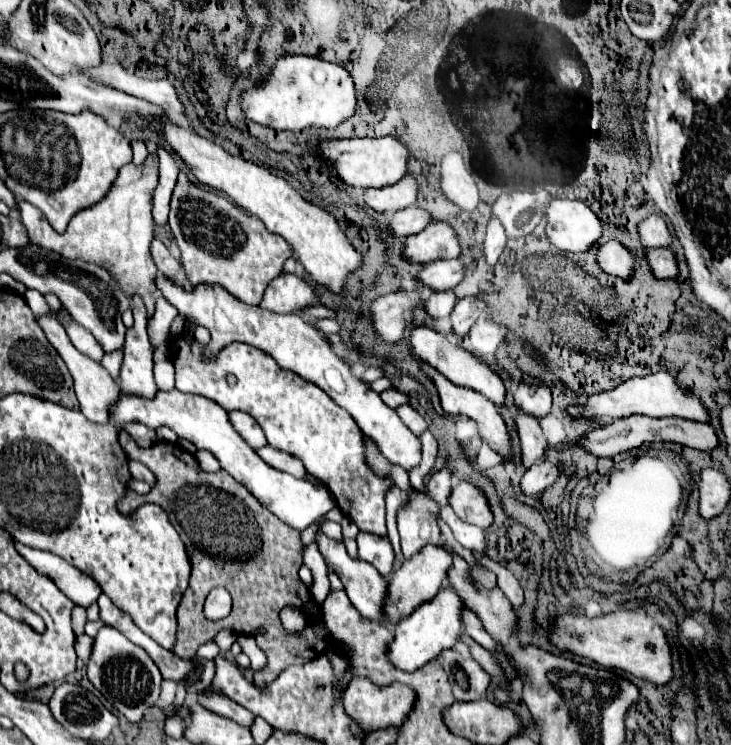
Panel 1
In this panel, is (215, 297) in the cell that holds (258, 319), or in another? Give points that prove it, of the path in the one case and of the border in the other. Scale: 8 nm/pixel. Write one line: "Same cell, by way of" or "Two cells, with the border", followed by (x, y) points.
Same cell, by way of (236, 311)

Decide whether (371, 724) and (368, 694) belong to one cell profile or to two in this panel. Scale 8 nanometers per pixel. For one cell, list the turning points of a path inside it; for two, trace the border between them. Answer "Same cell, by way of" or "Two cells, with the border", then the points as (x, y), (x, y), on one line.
Same cell, by way of (378, 709)

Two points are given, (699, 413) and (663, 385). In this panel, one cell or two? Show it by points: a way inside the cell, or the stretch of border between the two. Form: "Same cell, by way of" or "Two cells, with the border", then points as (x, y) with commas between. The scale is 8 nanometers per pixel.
Same cell, by way of (678, 405)

